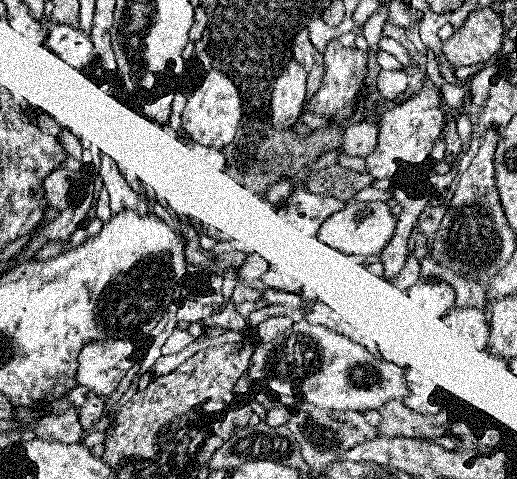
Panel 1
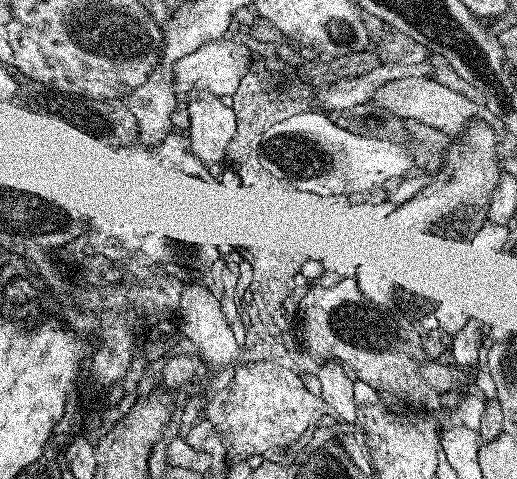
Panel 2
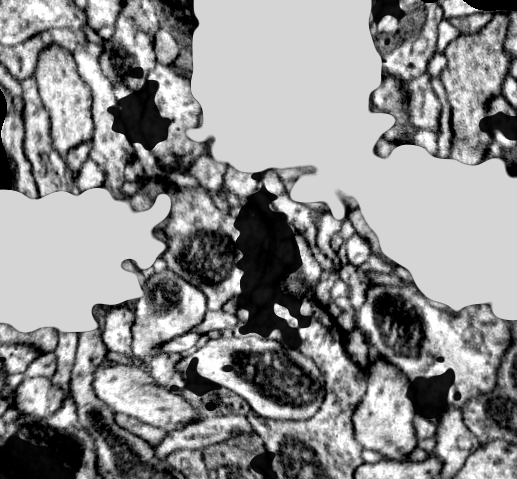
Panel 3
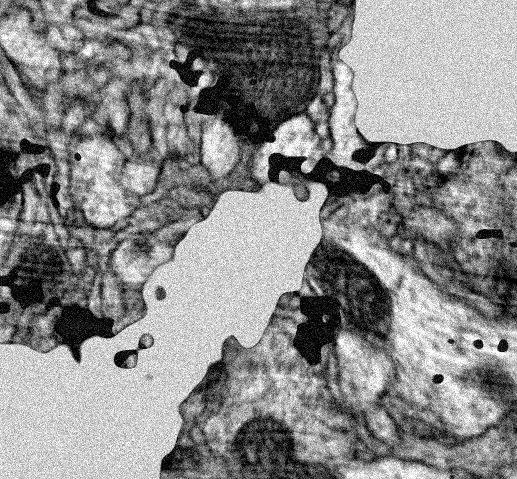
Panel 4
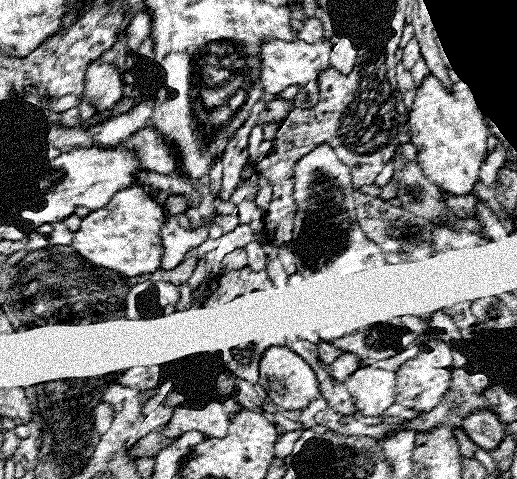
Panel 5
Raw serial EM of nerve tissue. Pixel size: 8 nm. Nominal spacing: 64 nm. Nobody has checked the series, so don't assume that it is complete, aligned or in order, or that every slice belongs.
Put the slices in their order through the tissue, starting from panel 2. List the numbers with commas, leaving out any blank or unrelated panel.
2, 3, 5, 4, 1

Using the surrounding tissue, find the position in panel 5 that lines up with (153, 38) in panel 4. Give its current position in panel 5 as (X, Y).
(106, 453)

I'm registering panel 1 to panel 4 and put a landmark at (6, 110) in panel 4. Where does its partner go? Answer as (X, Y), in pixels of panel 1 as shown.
(498, 94)

